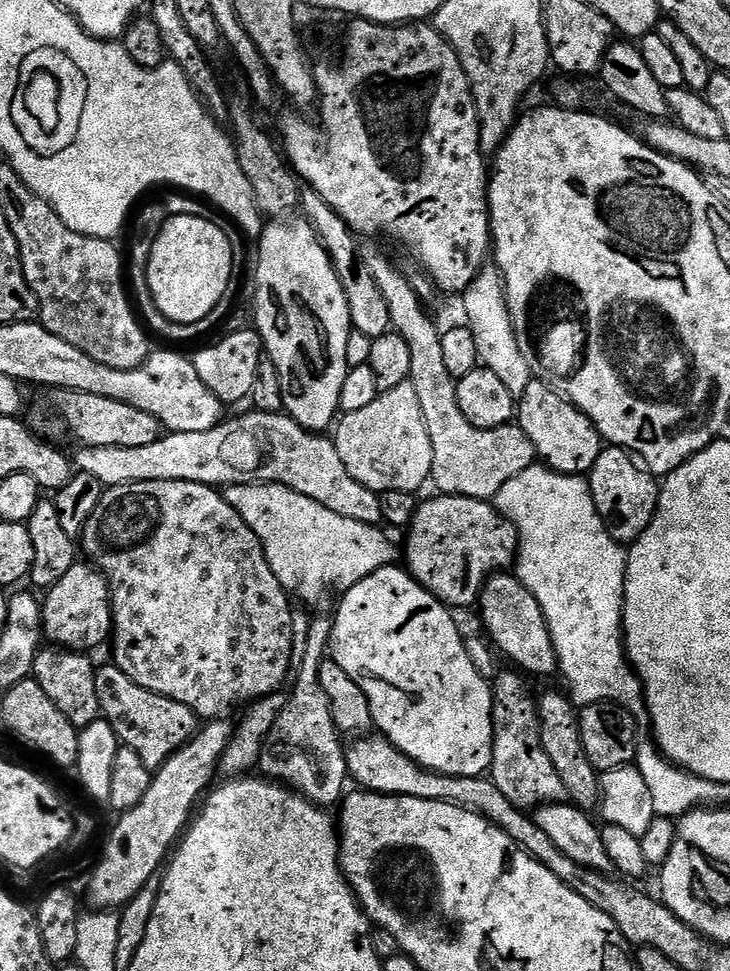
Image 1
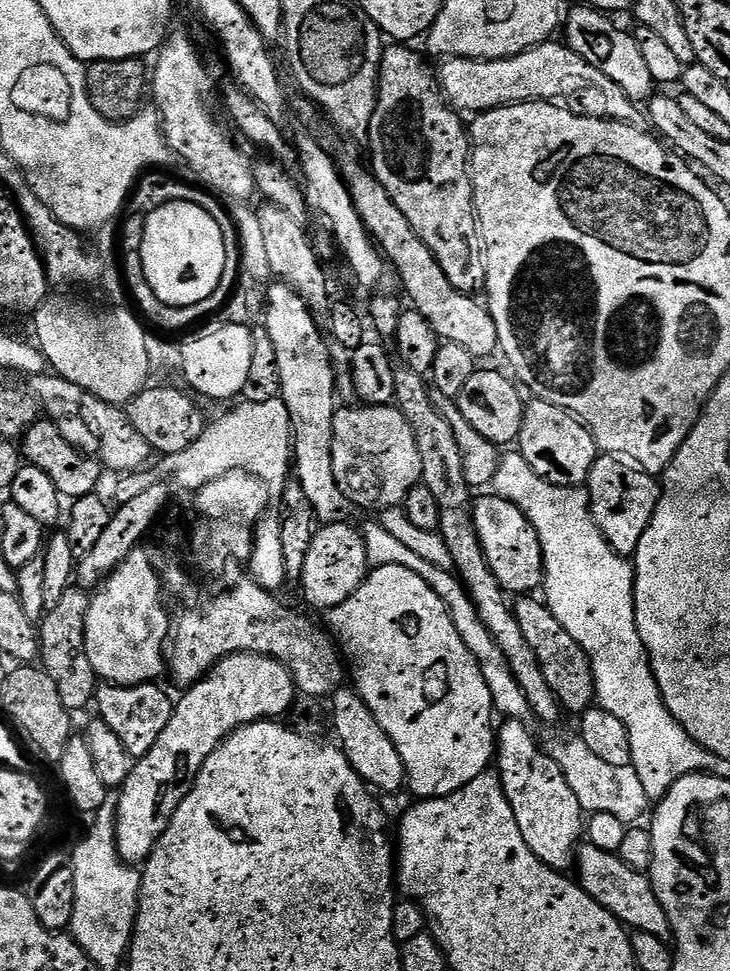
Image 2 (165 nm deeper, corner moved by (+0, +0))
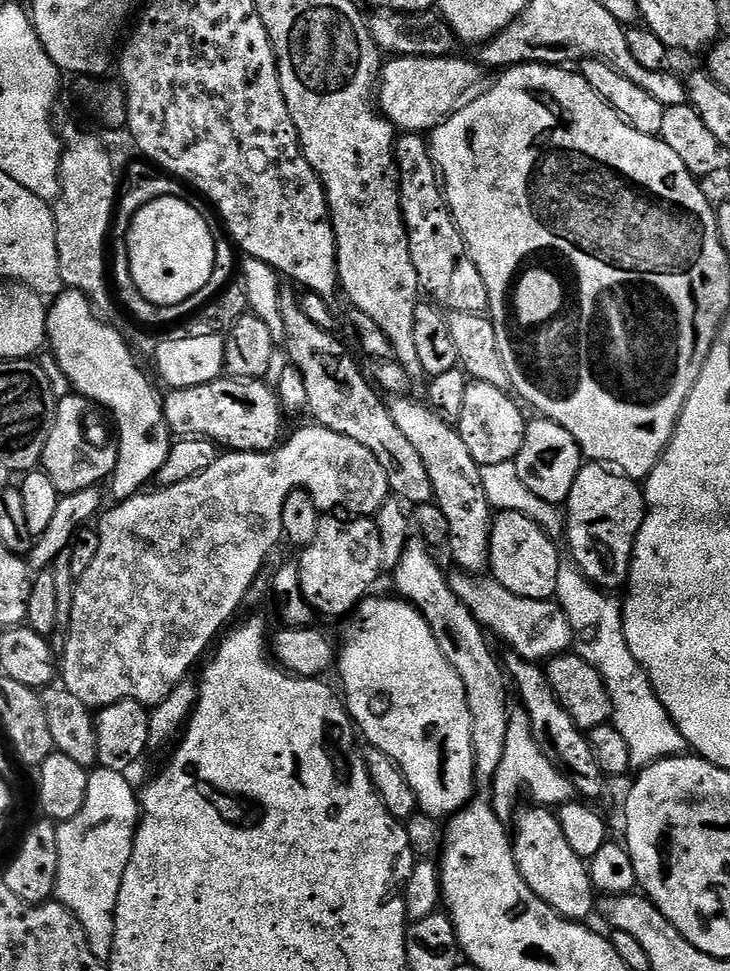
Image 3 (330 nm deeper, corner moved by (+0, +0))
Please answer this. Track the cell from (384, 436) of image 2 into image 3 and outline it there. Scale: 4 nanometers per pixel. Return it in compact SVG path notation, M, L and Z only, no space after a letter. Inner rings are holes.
M312 422L309 425L309 428L298 429L292 437L289 435L283 443L270 452L225 451L214 462L214 466L210 466L210 470L202 470L202 474L198 474L194 478L186 478L186 482L178 482L169 488L157 487L156 492L145 491L143 494L131 496L129 500L119 501L115 506L112 506L116 508L110 509L111 507L109 507L99 517L101 520L100 528L98 527L100 538L98 554L94 554L94 562L90 562L86 571L79 573L76 581L74 606L66 623L68 641L64 644L64 660L62 656L63 687L67 688L70 694L74 694L74 698L78 698L78 702L82 702L93 710L103 710L106 706L118 704L122 700L137 700L145 706L155 706L166 699L183 680L187 679L192 672L191 668L196 663L198 663L197 665L201 663L200 655L208 647L211 649L217 637L225 631L224 623L239 610L240 603L245 603L248 600L248 591L251 590L252 583L265 571L264 563L267 562L268 555L279 546L280 540L282 541L284 536L284 503L288 501L290 493L297 490L307 492L321 513L332 514L340 510L336 508L345 508L348 511L345 513L356 518L375 517L380 509L389 503L390 489L386 470L382 470L382 462L378 462L378 458L374 458L374 454L370 454L370 450L366 450L366 446L354 442L354 438L346 438L346 434L334 434L334 430L324 428L321 424Z

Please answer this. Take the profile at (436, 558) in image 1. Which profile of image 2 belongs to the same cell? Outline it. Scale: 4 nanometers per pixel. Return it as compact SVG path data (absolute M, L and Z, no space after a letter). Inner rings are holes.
M495 494L484 495L488 496L482 497L481 500L479 497L475 501L472 517L486 562L494 578L509 594L535 593L535 588L537 591L544 583L544 555L534 526L524 517L522 510L518 510L518 506Z

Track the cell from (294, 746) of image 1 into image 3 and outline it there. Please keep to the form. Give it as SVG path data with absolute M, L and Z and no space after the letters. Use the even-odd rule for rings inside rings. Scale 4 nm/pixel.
M328 514L321 519L315 538L307 544L303 551L301 551L304 553L301 554L300 560L298 559L298 567L300 569L300 593L306 598L306 602L312 607L312 609L314 609L317 613L325 612L328 616L344 616L348 611L349 615L349 613L351 613L353 609L359 605L360 601L365 599L365 597L371 593L368 591L370 591L371 588L374 587L380 580L380 571L384 568L384 552L386 553L386 545L384 545L382 538L380 537L380 526L375 519L344 518L348 520L339 520L338 517L339 515L336 514Z

